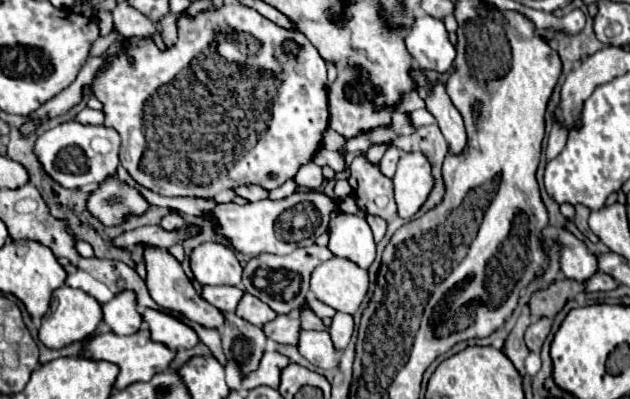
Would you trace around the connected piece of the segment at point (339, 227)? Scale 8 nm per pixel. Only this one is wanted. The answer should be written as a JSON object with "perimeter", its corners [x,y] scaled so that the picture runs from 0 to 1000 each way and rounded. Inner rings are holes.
{"perimeter":[[[535,519],[522,549],[522,629],[532,644],[554,649],[573,674],[583,674],[595,649],[595,604],[589,569],[573,539],[541,534]]]}

